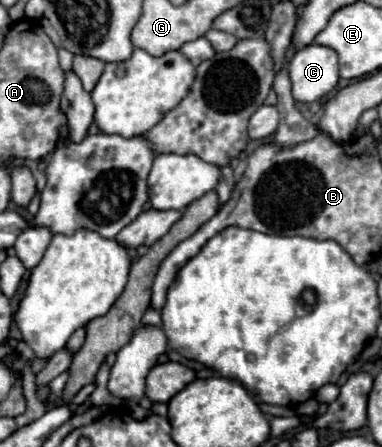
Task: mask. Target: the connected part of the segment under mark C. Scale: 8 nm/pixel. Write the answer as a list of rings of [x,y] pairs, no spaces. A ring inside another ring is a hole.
[[[310,44],[294,54],[288,74],[294,100],[314,102],[336,88],[340,80],[338,54],[332,48]]]

